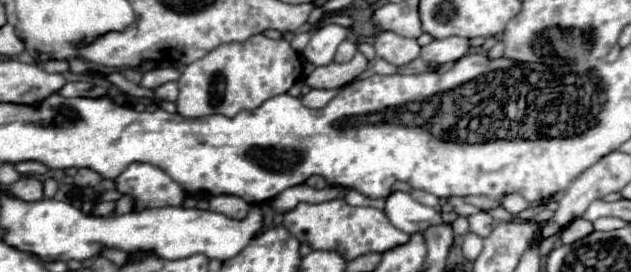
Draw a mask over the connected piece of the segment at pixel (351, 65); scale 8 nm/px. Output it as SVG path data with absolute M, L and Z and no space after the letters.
M358 51L352 61L348 63L330 63L316 67L308 77L306 83L310 89L338 89L344 83L350 83L354 77L358 77L362 71L366 71L368 61Z

